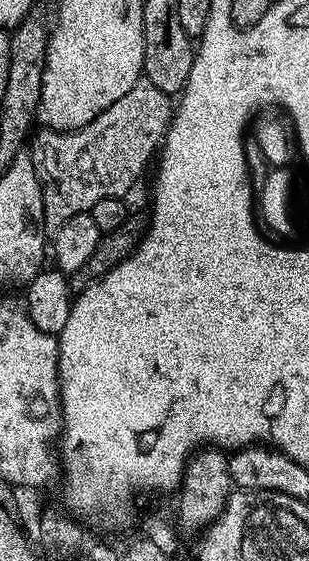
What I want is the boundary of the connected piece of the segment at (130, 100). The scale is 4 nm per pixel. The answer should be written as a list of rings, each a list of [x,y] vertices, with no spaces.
[[[139,80],[112,108],[100,112],[84,128],[73,132],[39,129],[29,143],[28,153],[42,182],[47,231],[59,230],[72,216],[90,213],[100,200],[126,198],[145,172],[150,157],[152,162],[159,153],[171,117],[171,95],[156,88],[156,84]]]

